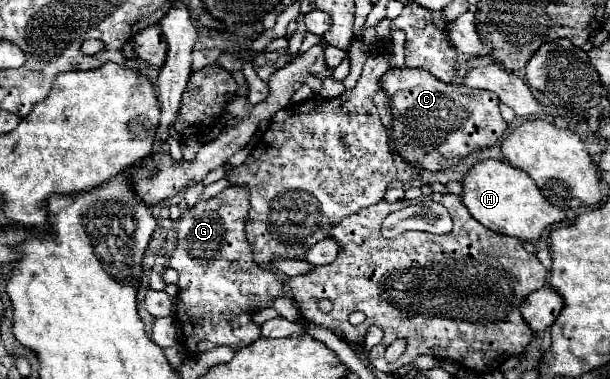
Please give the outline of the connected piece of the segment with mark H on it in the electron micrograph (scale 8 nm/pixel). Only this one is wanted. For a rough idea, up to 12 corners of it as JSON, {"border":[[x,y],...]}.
{"border":[[500,160],[464,176],[462,202],[482,226],[540,240],[564,210]]}

